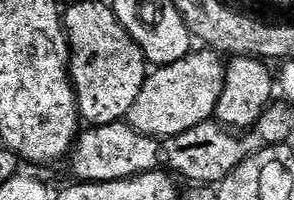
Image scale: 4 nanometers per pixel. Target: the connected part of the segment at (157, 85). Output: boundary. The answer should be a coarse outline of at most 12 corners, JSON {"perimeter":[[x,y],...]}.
{"perimeter":[[206,47],[147,76],[128,124],[180,135],[214,117],[224,61]]}

